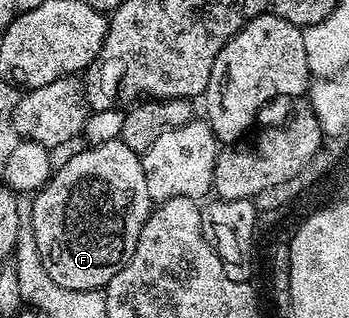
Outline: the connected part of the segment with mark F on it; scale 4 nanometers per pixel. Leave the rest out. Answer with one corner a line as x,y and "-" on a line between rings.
121,140
102,143
101,145
88,145
78,155
74,155
74,159
70,159
60,169
55,170
49,176
44,188
39,190
31,198
31,201
32,225
30,225
30,231
34,235
34,243
38,243
38,251
42,255
42,267
46,267
46,275
50,275
50,279
54,279
54,283
58,283
58,287
66,287
70,291
103,289
104,286
108,285
110,279
114,279
114,275
118,275
120,268
130,259
130,255
134,255
138,235
142,235
142,227
154,208
150,191
146,191
146,175
144,174
144,163
141,154
130,151
130,147
126,147
126,143

